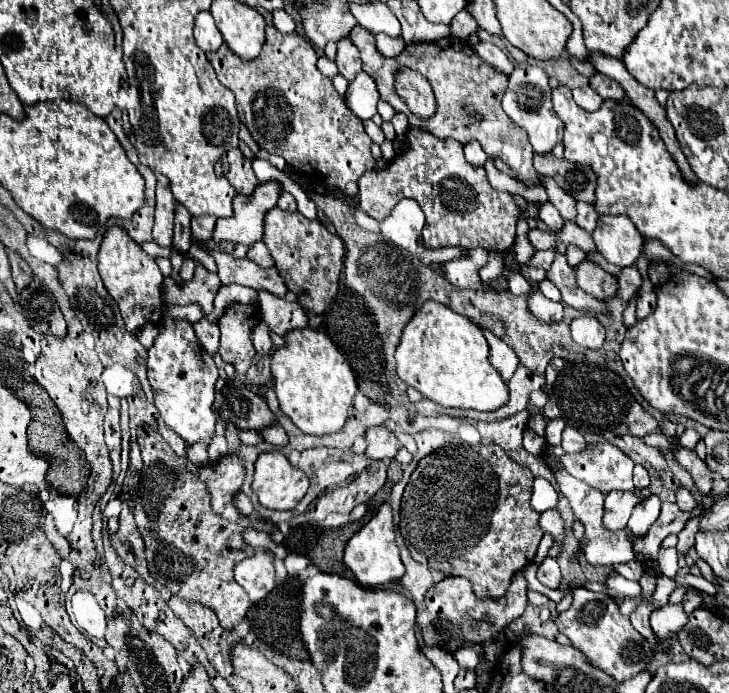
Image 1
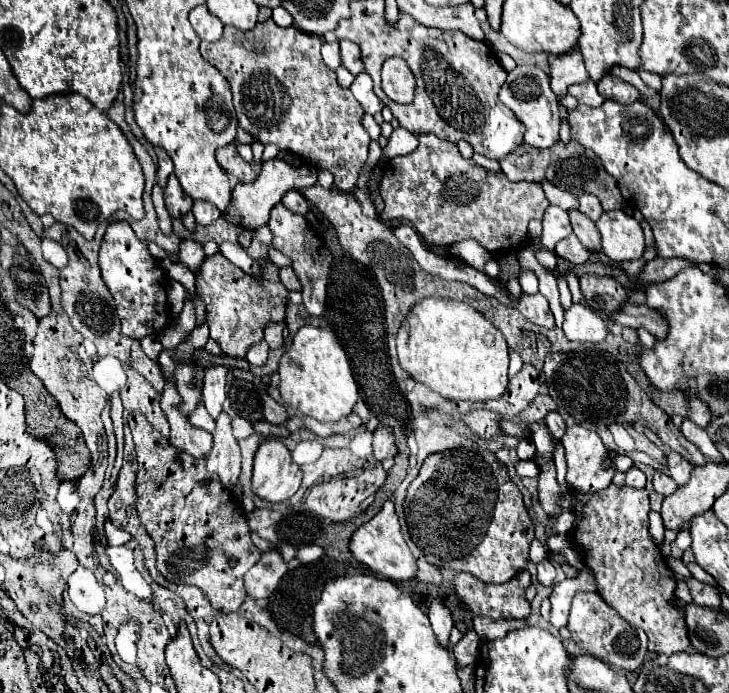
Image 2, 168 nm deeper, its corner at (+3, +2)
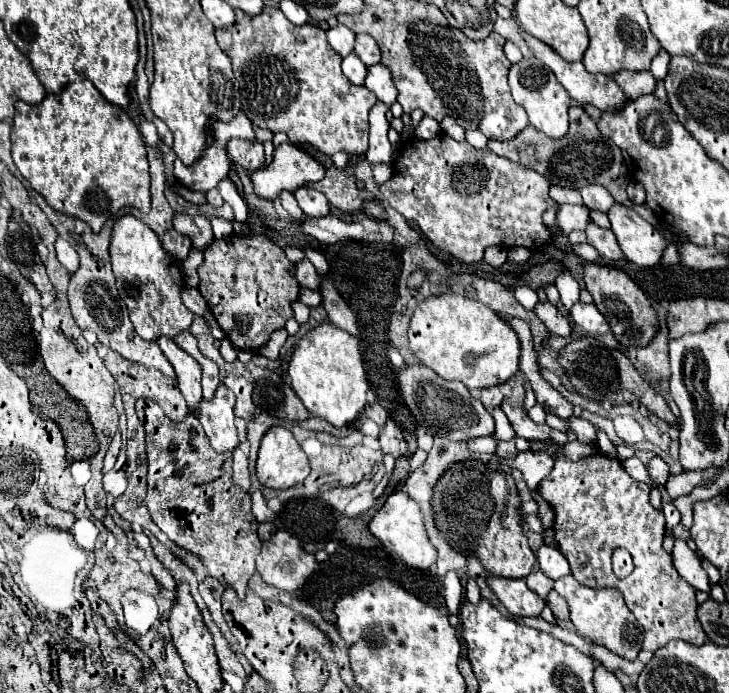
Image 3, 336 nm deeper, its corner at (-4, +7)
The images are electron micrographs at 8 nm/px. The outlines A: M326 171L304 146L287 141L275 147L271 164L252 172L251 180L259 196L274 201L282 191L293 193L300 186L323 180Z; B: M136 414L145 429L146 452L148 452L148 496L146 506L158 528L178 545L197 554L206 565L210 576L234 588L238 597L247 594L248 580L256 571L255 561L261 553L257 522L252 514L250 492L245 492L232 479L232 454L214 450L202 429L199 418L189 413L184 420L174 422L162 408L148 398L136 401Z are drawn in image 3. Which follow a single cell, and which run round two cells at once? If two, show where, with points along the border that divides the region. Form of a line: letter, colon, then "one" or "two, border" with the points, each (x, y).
A: one
B: one

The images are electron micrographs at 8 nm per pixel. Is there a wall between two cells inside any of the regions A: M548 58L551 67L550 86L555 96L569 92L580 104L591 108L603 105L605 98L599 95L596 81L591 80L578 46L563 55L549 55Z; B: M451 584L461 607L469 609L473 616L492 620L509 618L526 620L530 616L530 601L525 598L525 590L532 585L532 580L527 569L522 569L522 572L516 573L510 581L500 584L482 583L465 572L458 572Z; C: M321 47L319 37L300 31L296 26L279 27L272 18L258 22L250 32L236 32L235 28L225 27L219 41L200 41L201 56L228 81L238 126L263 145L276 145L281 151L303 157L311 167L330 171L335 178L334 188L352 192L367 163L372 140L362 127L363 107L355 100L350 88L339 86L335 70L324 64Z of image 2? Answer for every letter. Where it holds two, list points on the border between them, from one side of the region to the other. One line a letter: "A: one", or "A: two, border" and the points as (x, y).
A: two, border (589, 77), (583, 82), (572, 83), (567, 88), (568, 91)
B: one
C: one

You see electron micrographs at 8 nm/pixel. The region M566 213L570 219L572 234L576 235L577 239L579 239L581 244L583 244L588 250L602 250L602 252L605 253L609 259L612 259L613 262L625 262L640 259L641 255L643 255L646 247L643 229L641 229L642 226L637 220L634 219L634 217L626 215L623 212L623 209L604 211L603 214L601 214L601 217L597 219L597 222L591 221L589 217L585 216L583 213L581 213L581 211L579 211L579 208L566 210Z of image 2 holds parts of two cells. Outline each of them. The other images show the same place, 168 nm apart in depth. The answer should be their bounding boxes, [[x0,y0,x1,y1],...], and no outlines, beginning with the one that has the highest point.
[[566,208,600,250],[595,210,645,262]]

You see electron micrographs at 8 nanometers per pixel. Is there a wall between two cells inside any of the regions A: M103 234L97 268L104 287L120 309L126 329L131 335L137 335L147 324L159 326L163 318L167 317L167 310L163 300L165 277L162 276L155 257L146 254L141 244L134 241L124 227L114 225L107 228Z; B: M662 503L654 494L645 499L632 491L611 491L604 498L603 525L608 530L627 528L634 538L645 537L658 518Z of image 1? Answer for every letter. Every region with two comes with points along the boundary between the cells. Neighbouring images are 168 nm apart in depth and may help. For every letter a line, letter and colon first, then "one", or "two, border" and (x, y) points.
A: one
B: two, border (646, 500), (631, 512), (626, 523), (627, 527)

